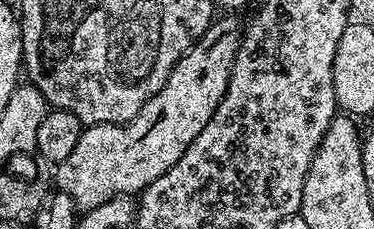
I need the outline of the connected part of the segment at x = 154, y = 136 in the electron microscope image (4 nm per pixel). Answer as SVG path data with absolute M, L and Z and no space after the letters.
M216 17L211 27L191 45L186 54L181 56L179 63L169 72L169 80L147 101L145 108L137 112L133 120L86 127L81 140L77 140L77 145L73 147L73 153L54 167L54 185L64 190L75 201L80 211L92 210L97 208L97 204L105 204L114 198L142 194L146 186L153 184L153 180L165 176L165 172L169 172L169 168L173 168L173 164L181 160L185 148L189 148L189 144L197 140L197 132L201 132L201 128L209 124L213 112L217 112L217 104L221 104L225 96L233 60L243 39L243 26L235 19L238 17L223 17L227 18Z

